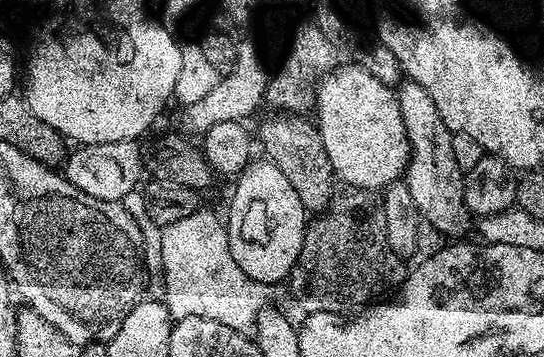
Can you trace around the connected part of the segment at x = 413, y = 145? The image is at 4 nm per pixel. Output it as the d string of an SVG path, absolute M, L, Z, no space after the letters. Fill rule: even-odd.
M410 79L400 80L397 96L409 146L405 180L413 195L413 203L417 203L420 218L433 223L433 227L445 235L463 233L469 219L469 212L463 202L465 173L462 168L459 170L459 161L455 158L452 131L445 127L441 111L437 111L437 103L433 103L429 91L425 91L421 83Z

